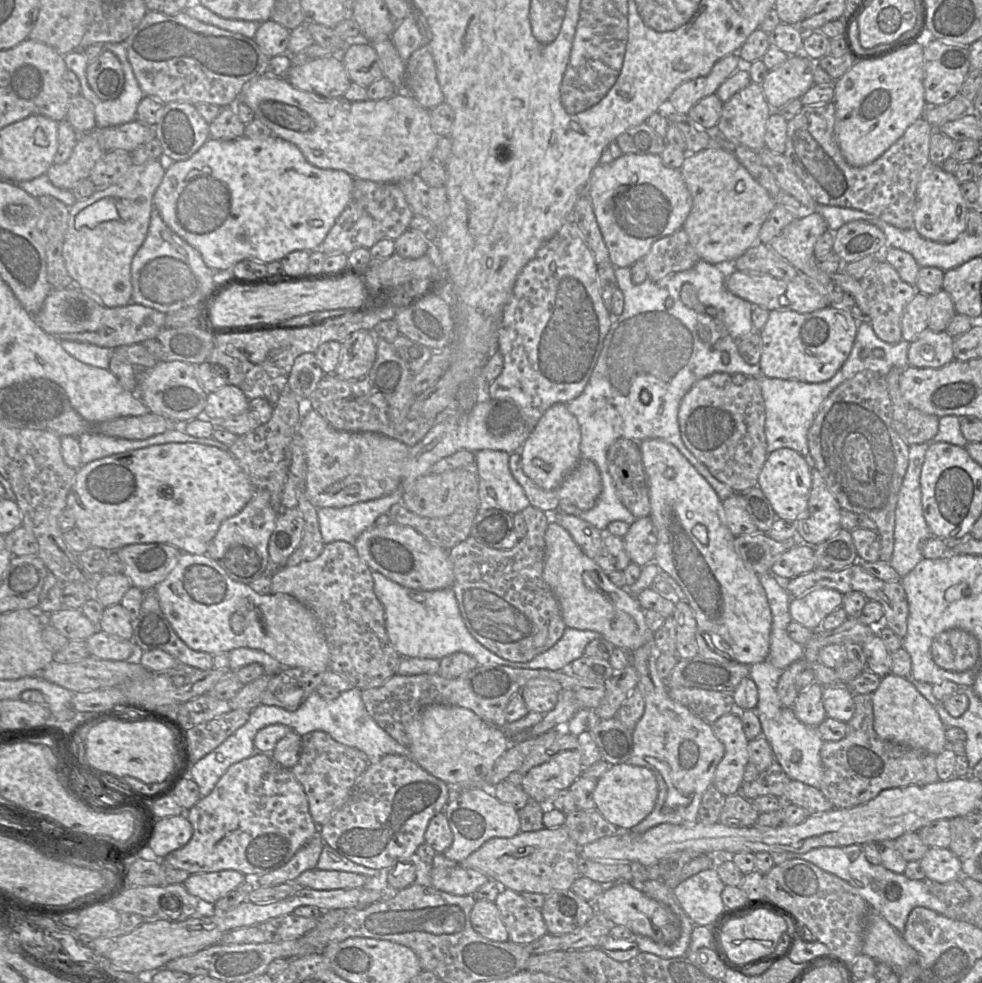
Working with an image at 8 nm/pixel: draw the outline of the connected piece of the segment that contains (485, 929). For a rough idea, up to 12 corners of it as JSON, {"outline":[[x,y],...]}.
{"outline":[[476,900],[472,928],[484,938],[509,941],[495,902]]}

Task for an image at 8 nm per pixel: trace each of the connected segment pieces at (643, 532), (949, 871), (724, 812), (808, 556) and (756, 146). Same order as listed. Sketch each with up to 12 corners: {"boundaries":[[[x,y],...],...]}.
{"boundaries":[[[650,516],[635,519],[623,542],[631,562],[654,561]],[[929,848],[920,863],[926,881],[963,876],[961,859],[948,848]],[[737,793],[724,798],[719,822],[751,827],[759,814]],[[796,544],[770,572],[791,579],[816,568],[815,545]],[[750,82],[723,103],[715,130],[759,151],[772,111]]]}

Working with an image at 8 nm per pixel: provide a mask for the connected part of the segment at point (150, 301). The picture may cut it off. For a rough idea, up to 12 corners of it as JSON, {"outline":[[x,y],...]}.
{"outline":[[153,206],[131,302],[165,314],[228,273],[209,268]]}

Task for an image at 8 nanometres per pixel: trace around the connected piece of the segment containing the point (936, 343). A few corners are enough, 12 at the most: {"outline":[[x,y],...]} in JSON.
{"outline":[[926,329],[908,348],[909,366],[940,368],[954,360],[945,331]]}

